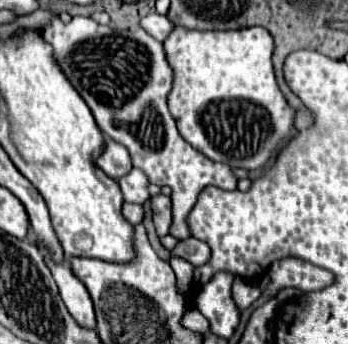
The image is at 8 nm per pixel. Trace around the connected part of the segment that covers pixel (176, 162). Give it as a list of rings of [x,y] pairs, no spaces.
[[[55,17],[53,23],[39,33],[53,45],[57,63],[89,105],[101,133],[127,147],[133,167],[145,171],[149,183],[171,187],[173,221],[169,235],[187,239],[189,229],[185,227],[185,215],[193,209],[201,189],[215,185],[233,191],[237,189],[237,177],[229,165],[205,159],[205,155],[181,139],[167,109],[173,71],[167,65],[161,41],[145,35],[141,27],[133,31],[113,29],[95,23],[91,17],[73,17],[69,23]]]

